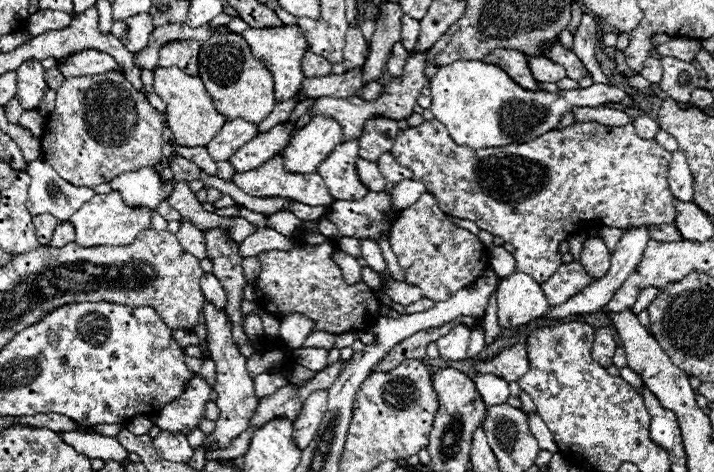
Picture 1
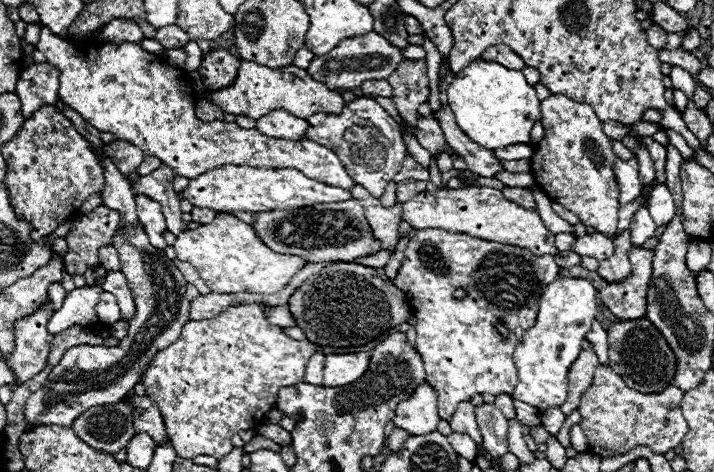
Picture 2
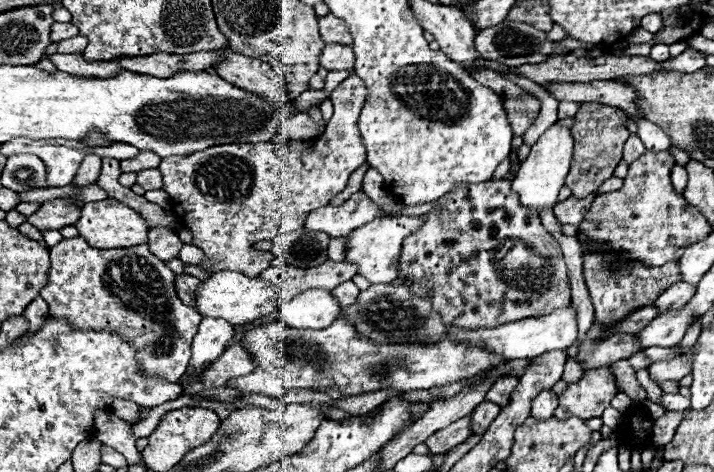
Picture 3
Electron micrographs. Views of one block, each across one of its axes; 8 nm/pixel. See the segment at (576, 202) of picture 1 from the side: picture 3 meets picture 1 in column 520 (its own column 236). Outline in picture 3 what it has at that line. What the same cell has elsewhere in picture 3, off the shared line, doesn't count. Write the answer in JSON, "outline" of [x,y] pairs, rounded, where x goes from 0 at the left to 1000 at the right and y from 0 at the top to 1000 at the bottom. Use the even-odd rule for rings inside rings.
{"outline":[[[490,161],[462,199],[462,212],[468,216],[468,246],[462,250],[454,288],[443,301],[406,297],[395,309],[378,301],[314,305],[294,309],[291,318],[263,331],[227,335],[221,360],[230,377],[230,403],[238,415],[238,441],[269,492],[269,517],[277,521],[289,542],[289,551],[277,559],[277,568],[289,572],[291,581],[325,572],[345,581],[347,589],[361,589],[373,568],[381,564],[384,538],[359,530],[356,517],[423,483],[429,458],[437,445],[457,436],[462,419],[468,419],[485,398],[487,373],[513,343],[513,309],[507,305],[501,280],[501,246],[513,216],[513,182],[501,161]]]}

